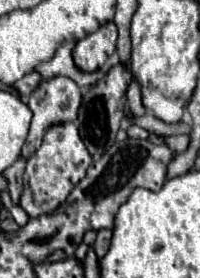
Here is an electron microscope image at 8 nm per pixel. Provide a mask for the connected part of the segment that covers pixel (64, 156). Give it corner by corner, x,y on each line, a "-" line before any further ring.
62,123
54,125
46,135
42,145
28,157
28,165
22,177
22,195
20,195
20,207
30,215
46,215
54,211
58,205
66,201
70,191
78,185
78,181
86,175
88,165
92,163
92,157
86,151
86,145
82,143
78,135
78,127
74,123

